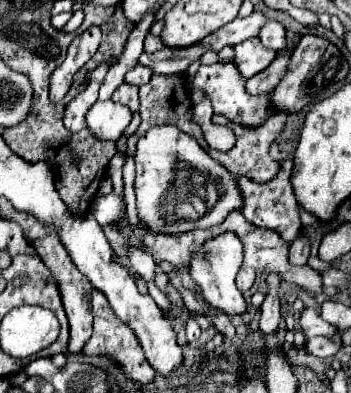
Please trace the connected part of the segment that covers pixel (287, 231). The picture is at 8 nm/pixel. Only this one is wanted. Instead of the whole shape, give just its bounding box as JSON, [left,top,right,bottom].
[236,155,302,243]

